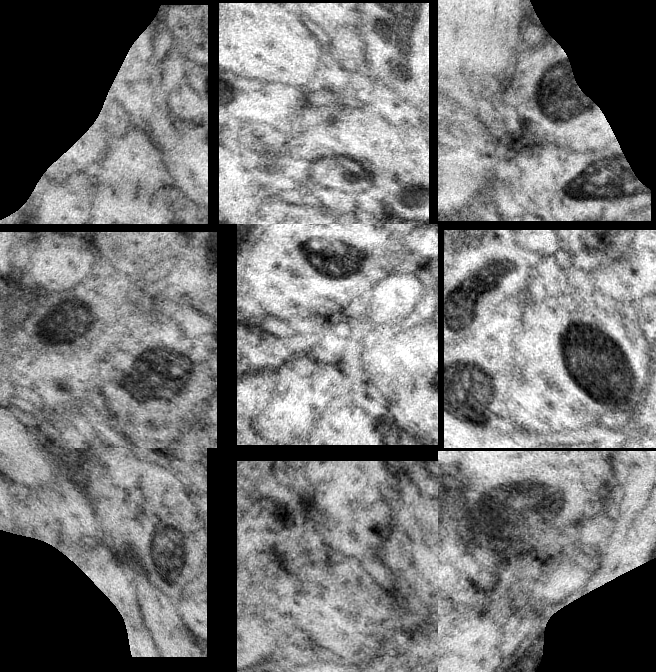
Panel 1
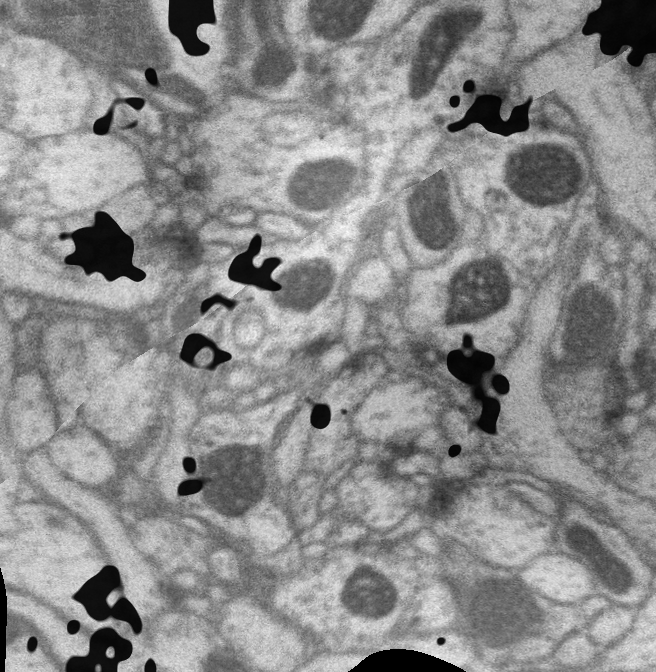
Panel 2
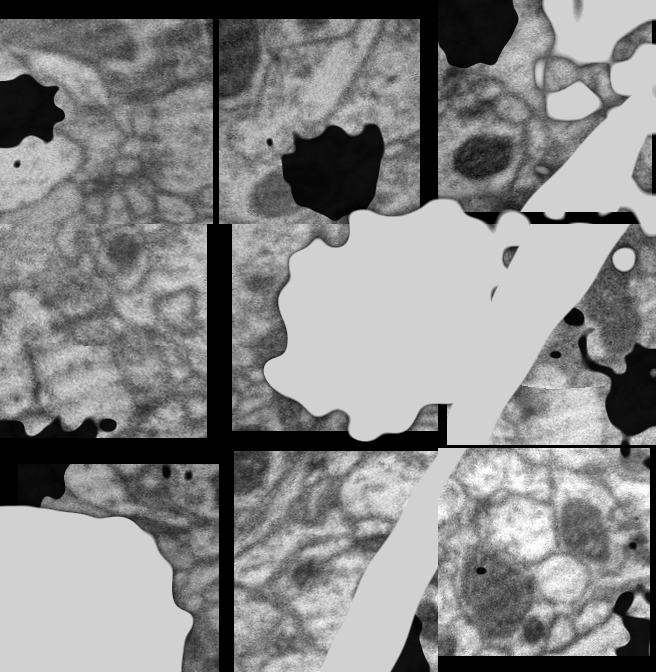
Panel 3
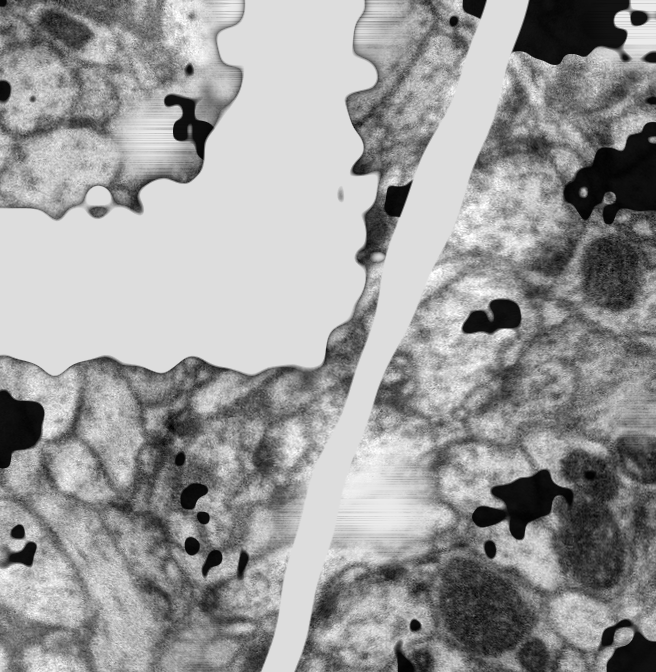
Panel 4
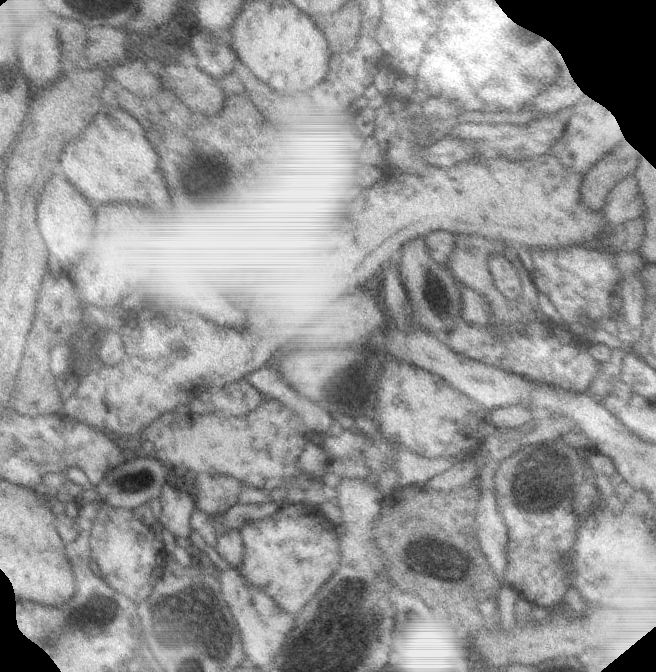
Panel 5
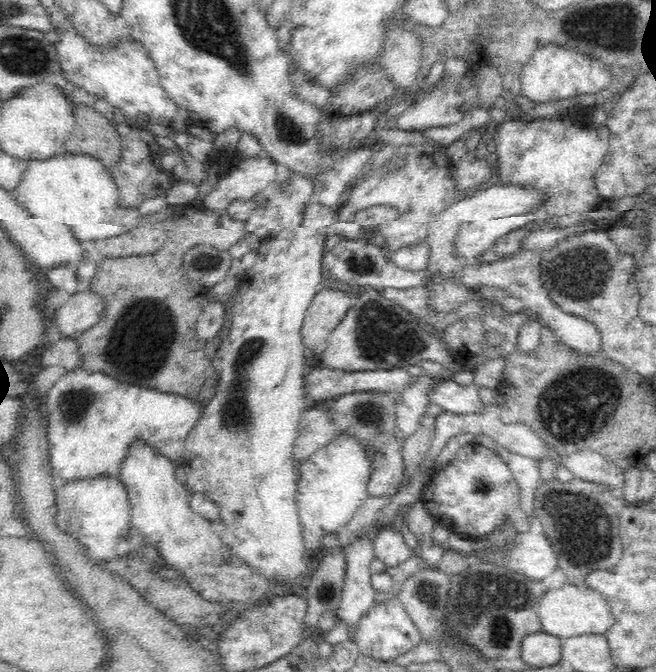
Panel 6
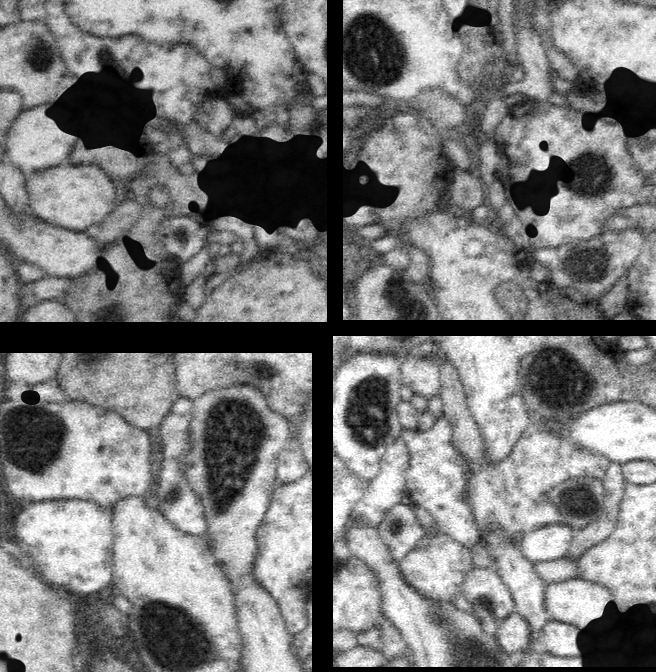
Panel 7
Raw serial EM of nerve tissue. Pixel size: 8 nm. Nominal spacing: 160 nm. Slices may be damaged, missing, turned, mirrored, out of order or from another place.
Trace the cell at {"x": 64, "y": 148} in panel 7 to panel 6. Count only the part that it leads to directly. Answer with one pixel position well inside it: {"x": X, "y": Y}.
{"x": 34, "y": 123}

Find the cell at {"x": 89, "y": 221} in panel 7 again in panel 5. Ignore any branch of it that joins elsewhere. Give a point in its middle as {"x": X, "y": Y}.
{"x": 280, "y": 44}

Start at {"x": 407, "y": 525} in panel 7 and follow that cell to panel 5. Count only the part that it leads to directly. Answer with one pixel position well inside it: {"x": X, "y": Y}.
{"x": 177, "y": 506}

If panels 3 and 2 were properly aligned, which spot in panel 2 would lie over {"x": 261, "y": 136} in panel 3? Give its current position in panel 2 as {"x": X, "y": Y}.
{"x": 297, "y": 132}

